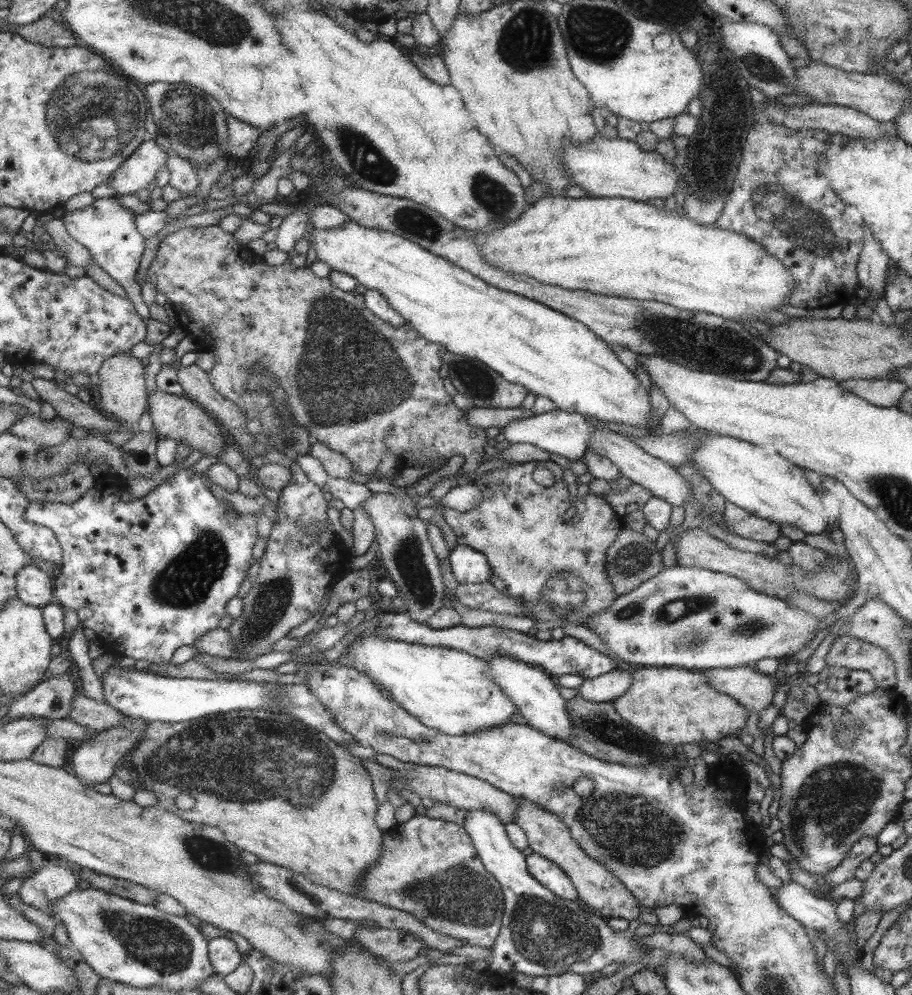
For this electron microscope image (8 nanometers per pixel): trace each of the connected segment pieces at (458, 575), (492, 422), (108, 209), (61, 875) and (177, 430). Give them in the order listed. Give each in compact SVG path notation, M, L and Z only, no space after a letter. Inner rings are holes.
M457 544L449 553L449 566L457 583L478 584L490 580L491 567L486 556L465 544Z
M471 407L465 411L465 415L466 422L471 424L471 427L483 430L495 427L501 430L511 421L535 415L531 411L532 409L521 409L521 407L508 409Z
M117 196L103 197L95 199L93 204L75 212L65 211L63 219L69 234L76 238L79 244L85 245L95 262L103 267L127 291L127 295L131 298L132 304L143 320L151 319L149 306L143 302L141 284L139 284L137 277L143 266L142 260L146 249L146 238L140 233L133 211L125 208L117 200Z
M51 857L41 870L23 883L19 894L29 906L51 914L54 902L77 889L79 879L77 871Z
M159 389L150 395L149 400L154 431L157 432L158 436L188 445L193 450L200 450L203 455L207 454L207 456L217 458L221 456L225 445L227 445L228 437L221 434L219 424L209 416L208 411L201 405L188 399L187 396L173 395Z

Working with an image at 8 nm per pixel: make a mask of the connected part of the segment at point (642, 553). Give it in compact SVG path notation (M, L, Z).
M625 528L606 548L605 571L617 596L631 592L664 568L661 551L658 553L654 544L641 533Z

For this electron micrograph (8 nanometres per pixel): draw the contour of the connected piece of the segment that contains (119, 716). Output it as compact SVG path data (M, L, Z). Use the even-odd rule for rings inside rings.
M85 694L75 695L68 718L98 732L120 725L127 716L107 702L89 698Z

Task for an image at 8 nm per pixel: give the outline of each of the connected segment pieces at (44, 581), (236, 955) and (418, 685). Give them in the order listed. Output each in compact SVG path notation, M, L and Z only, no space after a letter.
M28 560L25 566L17 572L18 598L25 604L43 609L55 601L54 582L53 576L43 572L39 566Z
M225 936L210 940L210 959L216 974L224 977L233 974L243 963L238 944L231 937Z
M372 631L348 644L353 667L387 690L393 701L427 728L455 736L499 727L513 719L517 707L490 680L486 661L459 649L393 640Z

